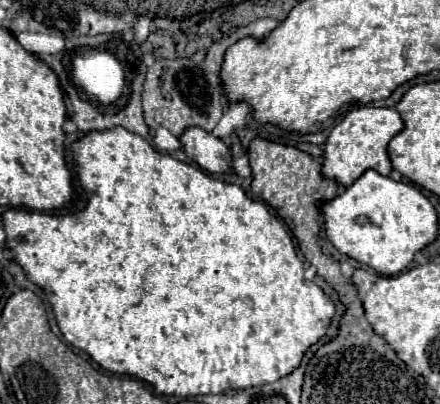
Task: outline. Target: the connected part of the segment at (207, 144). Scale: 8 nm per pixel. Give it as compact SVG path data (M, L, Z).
M190 127L180 135L184 153L196 161L208 173L234 173L230 165L230 149L228 145L214 137L212 133Z

